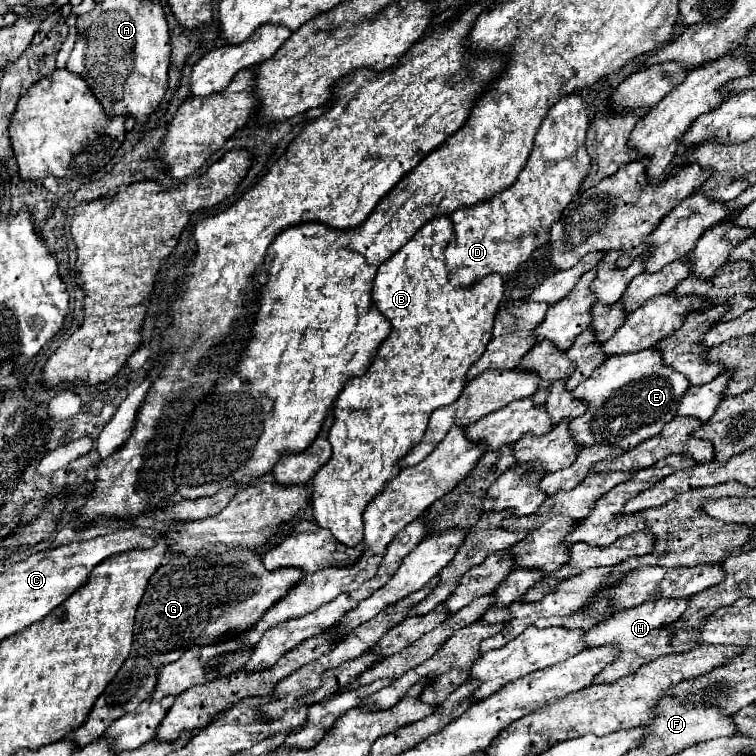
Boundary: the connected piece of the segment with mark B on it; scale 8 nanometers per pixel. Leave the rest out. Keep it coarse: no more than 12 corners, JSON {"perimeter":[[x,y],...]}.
{"perimeter":[[451,218],[377,270],[391,322],[311,480],[345,546],[491,340],[503,278],[451,286]]}

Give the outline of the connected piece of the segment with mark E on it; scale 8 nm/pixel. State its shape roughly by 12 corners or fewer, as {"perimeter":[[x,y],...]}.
{"perimeter":[[657,350],[609,356],[573,390],[577,446],[629,450],[689,388]]}

